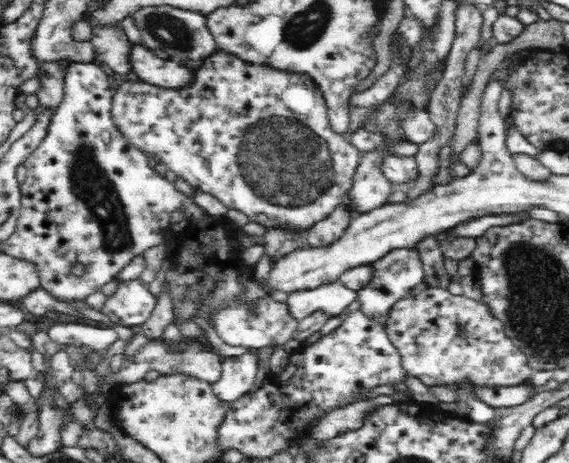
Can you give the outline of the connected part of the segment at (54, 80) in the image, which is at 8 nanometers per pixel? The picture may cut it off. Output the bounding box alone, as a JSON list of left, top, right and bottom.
[36,60,73,111]

